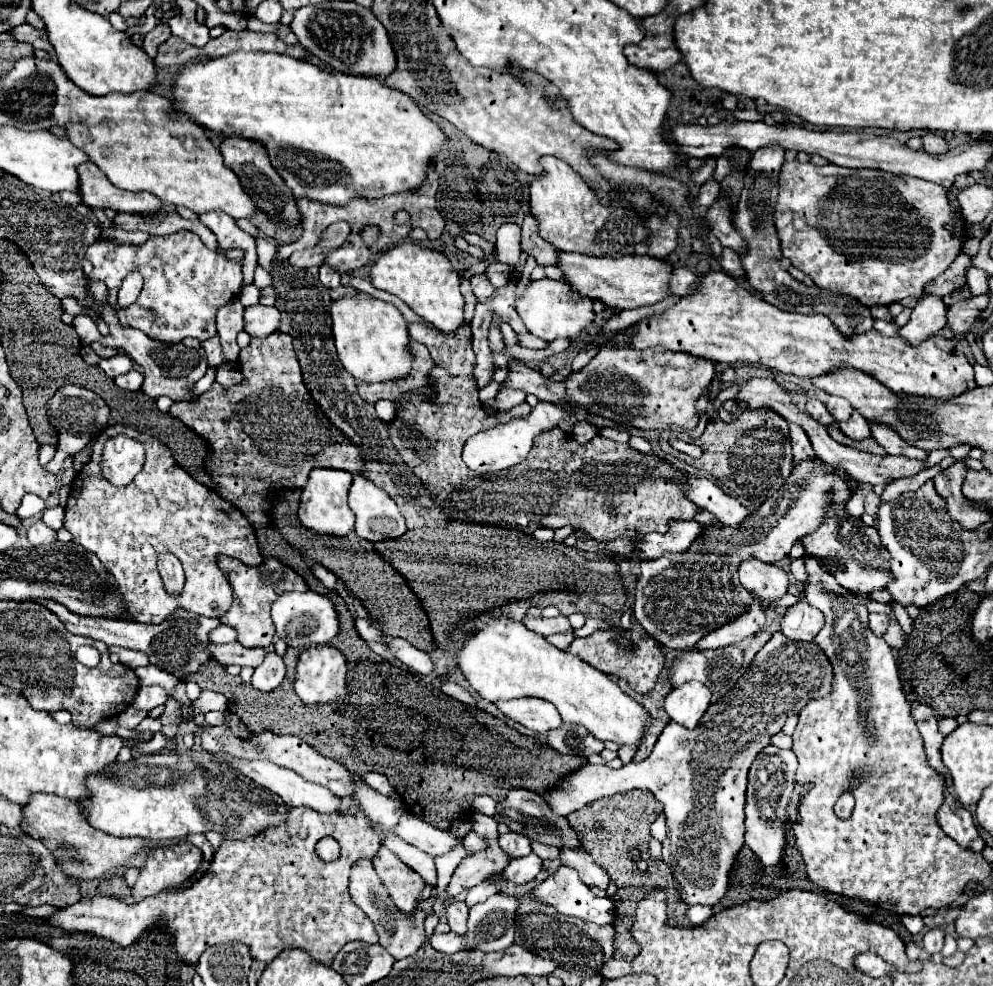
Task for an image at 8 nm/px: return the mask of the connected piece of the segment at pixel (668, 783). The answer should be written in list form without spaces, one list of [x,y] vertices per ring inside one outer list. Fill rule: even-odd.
[[[774,633],[772,639],[758,651],[748,671],[738,679],[734,689],[730,689],[722,701],[708,709],[698,729],[688,731],[678,723],[670,721],[662,735],[658,737],[652,753],[638,761],[630,761],[620,769],[610,769],[608,765],[584,765],[574,773],[574,777],[566,777],[562,781],[562,789],[554,789],[554,793],[546,793],[546,801],[550,801],[552,811],[557,815],[568,816],[584,807],[590,801],[596,801],[606,795],[614,795],[618,791],[648,791],[652,793],[666,811],[666,829],[668,835],[662,841],[664,863],[670,867],[674,875],[674,883],[678,893],[686,905],[702,903],[716,905],[728,887],[728,871],[734,863],[736,851],[744,845],[744,793],[746,793],[746,775],[752,761],[764,747],[770,745],[774,733],[778,733],[786,723],[786,717],[800,707],[806,707],[812,699],[826,697],[832,689],[834,671],[826,653],[816,643],[800,643],[784,637],[782,633]],[[740,717],[748,717],[748,733],[740,733]]]

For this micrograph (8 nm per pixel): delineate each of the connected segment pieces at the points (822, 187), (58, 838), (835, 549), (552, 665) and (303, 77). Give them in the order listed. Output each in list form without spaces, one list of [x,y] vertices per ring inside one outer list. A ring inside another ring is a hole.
[[[798,161],[782,167],[774,223],[782,253],[796,269],[812,277],[820,289],[848,295],[866,307],[892,305],[904,297],[920,297],[924,287],[942,275],[962,253],[966,231],[966,219],[960,211],[952,209],[948,191],[938,183],[880,169],[848,171],[830,163],[814,167]],[[948,223],[954,223],[954,231],[946,229]]]
[[[36,793],[34,799],[30,799],[30,805],[24,805],[22,809],[26,813],[26,833],[32,839],[42,841],[48,851],[54,855],[58,867],[76,883],[80,881],[104,881],[108,875],[120,871],[128,861],[138,855],[146,841],[144,839],[120,839],[110,837],[108,833],[102,833],[100,829],[92,827],[86,819],[86,815],[80,809],[78,801],[66,801],[62,797]]]
[[[834,507],[826,513],[826,521],[810,535],[802,537],[806,547],[806,555],[820,557],[826,563],[826,569],[834,573],[838,583],[848,591],[856,593],[872,593],[878,589],[886,589],[894,575],[890,571],[890,553],[882,545],[880,535],[874,527],[866,527],[860,519],[846,515],[844,507]]]
[[[494,619],[482,631],[466,639],[458,651],[458,667],[470,685],[488,701],[540,697],[556,705],[564,723],[582,725],[600,741],[614,741],[620,747],[644,747],[650,729],[650,713],[636,699],[626,695],[608,675],[582,659],[550,645],[542,635],[512,619]]]
[[[236,51],[230,55],[224,55],[220,59],[210,59],[206,63],[194,63],[184,67],[178,73],[178,79],[174,83],[174,107],[180,115],[188,115],[192,121],[200,123],[202,127],[214,131],[216,135],[222,137],[232,137],[232,135],[242,135],[242,137],[250,137],[252,141],[260,141],[272,161],[272,167],[278,171],[278,175],[286,181],[286,185],[292,189],[294,197],[308,197],[312,201],[320,201],[326,205],[346,205],[350,199],[380,199],[386,195],[398,195],[398,193],[406,193],[406,191],[418,191],[426,179],[426,171],[430,167],[430,163],[436,159],[438,153],[442,153],[446,149],[446,145],[450,143],[450,139],[444,135],[442,127],[438,123],[434,123],[406,93],[394,91],[388,85],[384,85],[378,77],[364,77],[364,75],[348,75],[336,69],[322,69],[318,65],[312,65],[308,61],[302,59],[294,59],[288,55],[278,55],[278,53],[244,53],[244,51]]]

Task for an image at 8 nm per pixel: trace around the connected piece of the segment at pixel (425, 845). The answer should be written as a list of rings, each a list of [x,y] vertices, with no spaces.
[[[404,813],[400,817],[398,835],[402,835],[406,841],[412,841],[412,845],[416,845],[418,849],[426,851],[432,857],[446,855],[460,843],[460,837],[456,837],[444,829],[432,827],[430,823],[422,821],[410,813]]]

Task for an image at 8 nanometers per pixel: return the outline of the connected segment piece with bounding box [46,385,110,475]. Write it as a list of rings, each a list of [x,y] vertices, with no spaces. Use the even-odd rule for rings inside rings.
[[[64,385],[48,399],[46,417],[48,417],[50,425],[58,431],[56,457],[46,465],[46,469],[56,475],[64,467],[64,461],[68,461],[76,453],[80,453],[88,443],[92,443],[102,433],[102,429],[106,429],[108,419],[110,419],[110,407],[108,405],[92,405],[92,391],[86,387]]]

